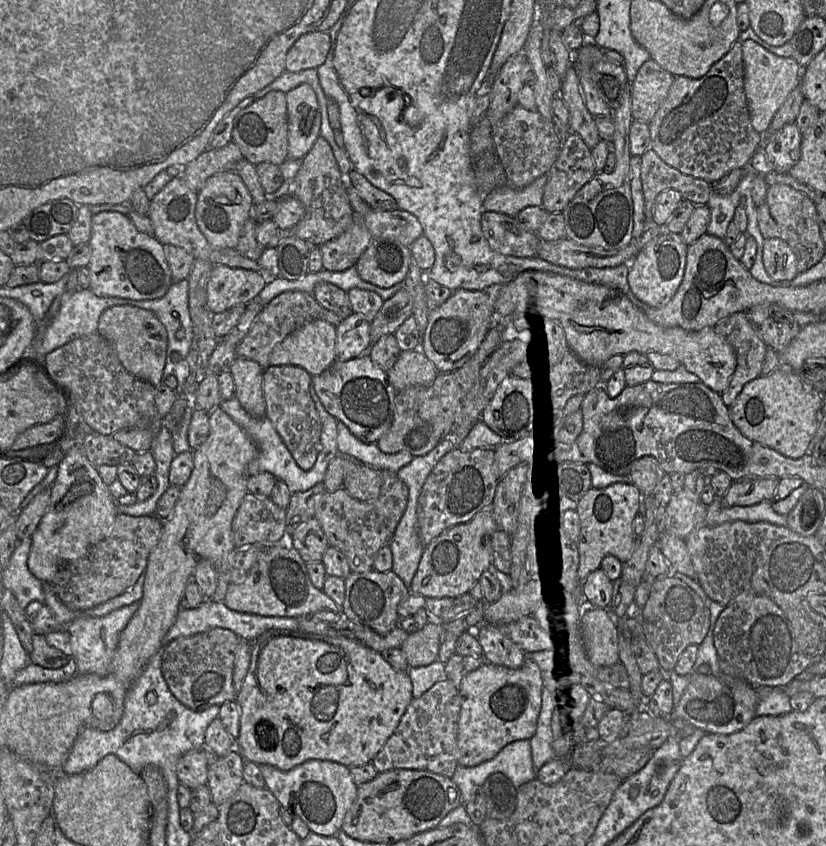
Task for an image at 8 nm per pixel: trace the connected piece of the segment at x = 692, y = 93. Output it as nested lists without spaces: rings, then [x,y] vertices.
[[[739,41],[698,79],[675,76],[668,95],[649,123],[651,149],[669,166],[711,184],[734,169],[743,168],[759,149],[761,134],[753,128],[744,91],[744,64]]]

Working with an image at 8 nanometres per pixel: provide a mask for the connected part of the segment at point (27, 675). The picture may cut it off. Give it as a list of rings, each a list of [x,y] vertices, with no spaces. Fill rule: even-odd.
[[[70,657],[68,663],[59,669],[47,669],[28,663],[23,669],[17,672],[12,686],[37,683],[59,683],[71,679],[76,674],[77,664],[73,657]]]

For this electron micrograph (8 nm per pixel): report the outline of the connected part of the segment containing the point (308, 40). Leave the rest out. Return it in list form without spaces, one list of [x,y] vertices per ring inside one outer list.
[[[311,32],[300,36],[286,55],[285,70],[299,72],[317,69],[325,62],[330,46],[328,32]]]

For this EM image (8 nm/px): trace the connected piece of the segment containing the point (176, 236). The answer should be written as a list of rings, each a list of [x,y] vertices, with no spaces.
[[[174,177],[150,200],[147,216],[153,225],[153,236],[163,245],[181,247],[194,259],[210,261],[214,265],[227,265],[260,272],[257,261],[241,255],[235,248],[211,246],[200,232],[195,220],[197,192],[192,191],[182,177]]]

